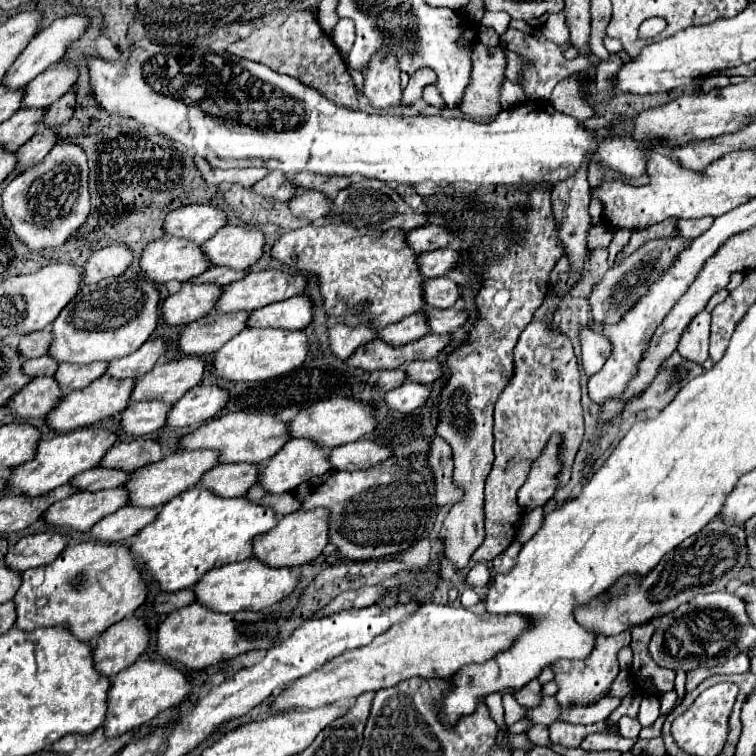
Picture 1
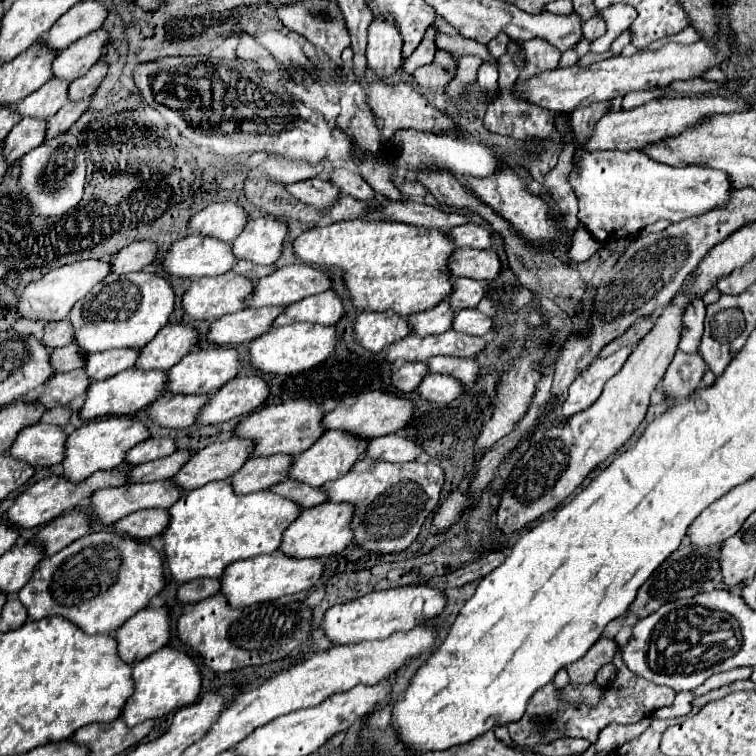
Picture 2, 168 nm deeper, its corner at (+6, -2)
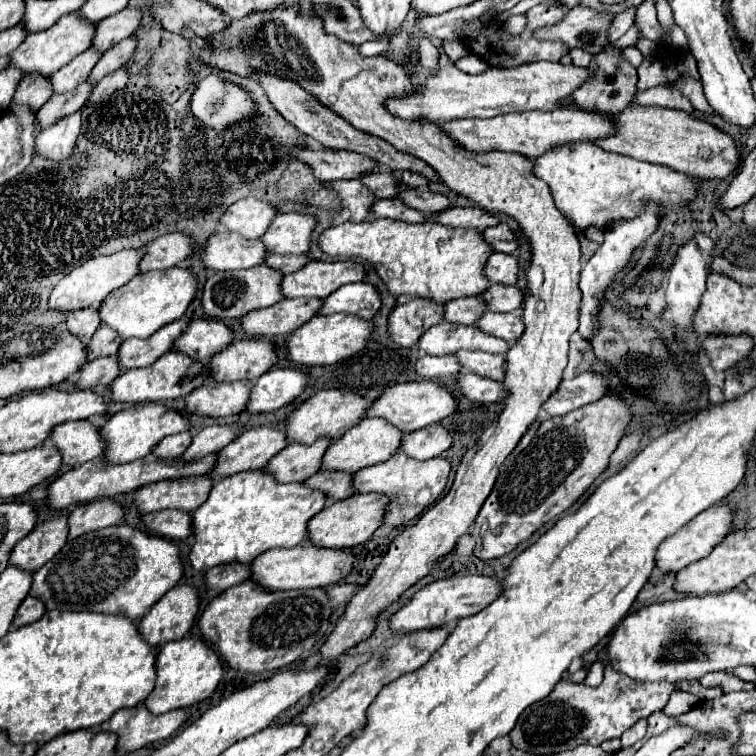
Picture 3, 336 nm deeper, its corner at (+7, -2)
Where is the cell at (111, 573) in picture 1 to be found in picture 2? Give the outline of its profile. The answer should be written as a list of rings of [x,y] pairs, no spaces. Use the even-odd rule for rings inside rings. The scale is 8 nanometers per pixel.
[[[106,530],[86,534],[86,536],[78,538],[76,542],[72,542],[70,546],[62,548],[58,554],[44,558],[36,566],[34,576],[30,580],[32,582],[28,582],[18,592],[18,598],[28,608],[28,614],[32,620],[42,620],[42,618],[58,614],[58,616],[72,620],[76,626],[80,626],[88,634],[116,632],[128,618],[132,618],[142,608],[146,608],[148,602],[166,584],[164,562],[156,548],[152,548],[150,544],[144,544],[144,542],[136,542],[132,536],[118,534],[118,532],[106,532]],[[36,580],[42,580],[42,590],[36,590],[36,586],[34,586]]]

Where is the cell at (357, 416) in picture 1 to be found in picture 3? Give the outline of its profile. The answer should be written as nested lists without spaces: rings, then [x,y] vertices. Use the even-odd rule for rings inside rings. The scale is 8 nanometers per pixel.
[[[419,380],[419,382],[405,382],[405,384],[395,384],[387,388],[373,404],[365,410],[365,418],[383,418],[391,422],[395,428],[401,432],[413,432],[429,424],[437,424],[441,418],[451,414],[455,410],[457,402],[453,398],[453,392],[445,388],[439,382],[433,380]]]

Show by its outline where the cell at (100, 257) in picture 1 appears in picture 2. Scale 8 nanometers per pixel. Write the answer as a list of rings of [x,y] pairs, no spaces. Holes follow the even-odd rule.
[[[136,242],[122,248],[118,254],[112,256],[112,272],[116,274],[128,274],[138,272],[144,266],[152,264],[158,258],[158,246],[154,242]]]

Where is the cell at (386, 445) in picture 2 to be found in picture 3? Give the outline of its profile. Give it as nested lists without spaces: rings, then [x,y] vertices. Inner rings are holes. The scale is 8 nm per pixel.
[[[439,424],[417,430],[417,432],[409,432],[401,438],[401,446],[399,450],[403,454],[407,454],[409,458],[415,460],[429,460],[439,456],[441,452],[445,452],[451,446],[451,436],[445,428],[441,428]]]

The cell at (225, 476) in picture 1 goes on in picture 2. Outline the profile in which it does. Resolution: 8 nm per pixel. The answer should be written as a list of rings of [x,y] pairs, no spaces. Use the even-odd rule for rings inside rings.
[[[292,456],[250,458],[232,476],[232,486],[238,494],[268,490],[286,478],[286,468],[290,468],[290,460],[292,460]]]

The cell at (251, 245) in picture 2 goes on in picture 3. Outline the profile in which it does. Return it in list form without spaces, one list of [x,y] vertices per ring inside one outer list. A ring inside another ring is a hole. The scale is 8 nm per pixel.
[[[277,214],[259,240],[269,254],[305,254],[313,226],[313,216]]]

